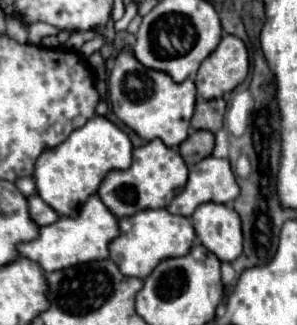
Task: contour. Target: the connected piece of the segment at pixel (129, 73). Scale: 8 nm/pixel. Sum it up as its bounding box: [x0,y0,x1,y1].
[108,47,196,147]

